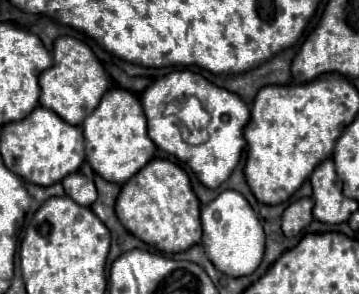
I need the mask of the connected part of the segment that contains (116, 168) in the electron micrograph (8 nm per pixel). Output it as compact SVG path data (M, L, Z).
M112 87L104 93L98 107L82 123L86 139L86 159L92 169L106 181L124 185L138 169L142 169L156 151L156 145L146 133L146 117L142 105L134 93L128 89Z

